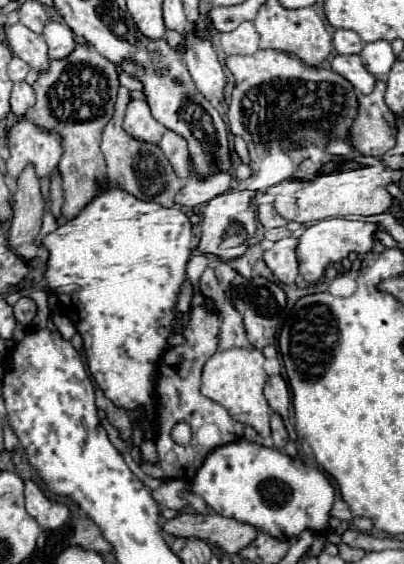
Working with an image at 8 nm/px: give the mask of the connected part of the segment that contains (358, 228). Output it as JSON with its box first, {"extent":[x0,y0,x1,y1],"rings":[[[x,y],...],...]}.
{"extent":[298,218,378,282],"rings":[[[328,218],[322,220],[314,226],[308,226],[304,234],[298,238],[298,264],[300,264],[300,274],[308,282],[318,282],[328,268],[328,264],[340,262],[346,258],[350,252],[362,254],[370,252],[374,246],[378,226],[372,222],[358,222],[358,220],[348,220],[348,218]]]}

